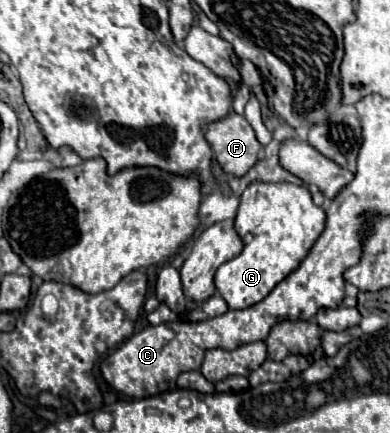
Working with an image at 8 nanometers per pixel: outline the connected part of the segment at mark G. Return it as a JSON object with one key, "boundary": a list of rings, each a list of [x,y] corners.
{"boundary":[[[253,183],[239,203],[235,231],[245,247],[241,255],[223,263],[215,275],[215,285],[229,309],[247,309],[265,299],[271,289],[299,267],[325,227],[325,211],[311,199],[307,187],[293,183]]]}

